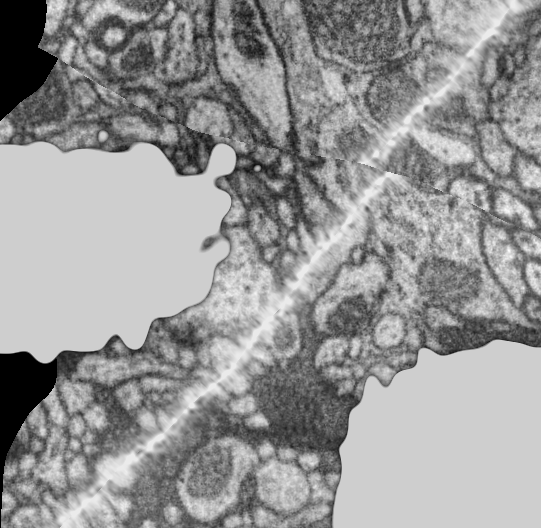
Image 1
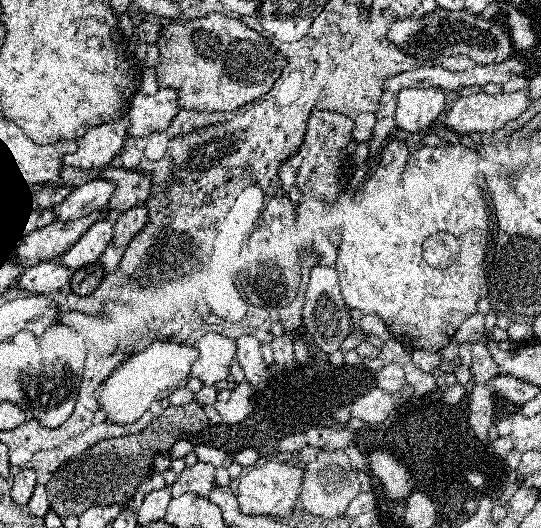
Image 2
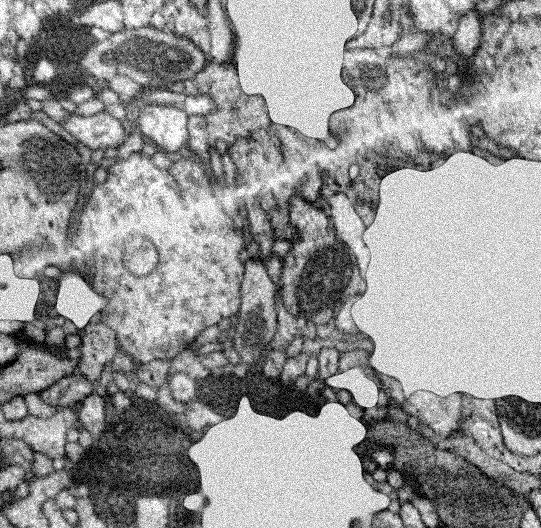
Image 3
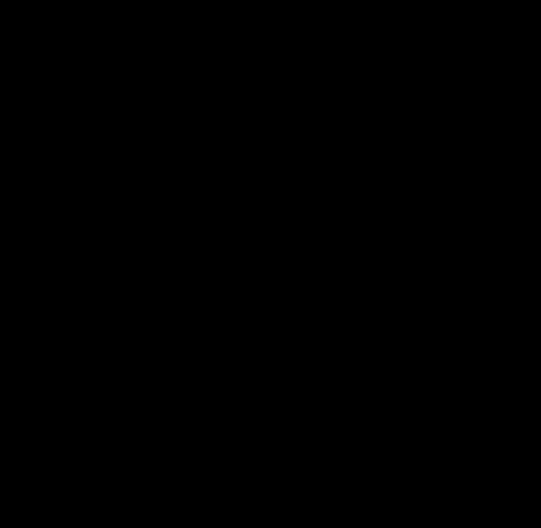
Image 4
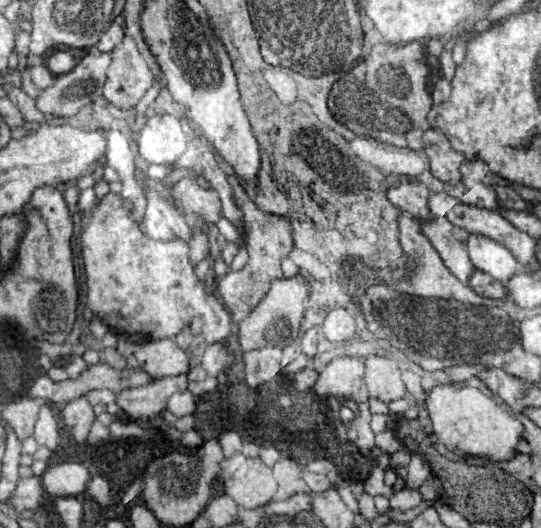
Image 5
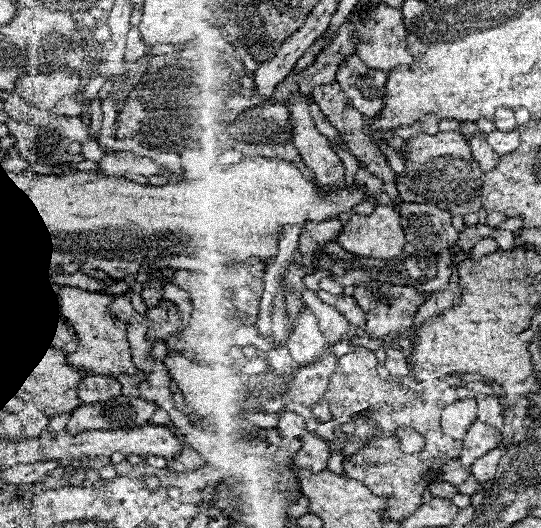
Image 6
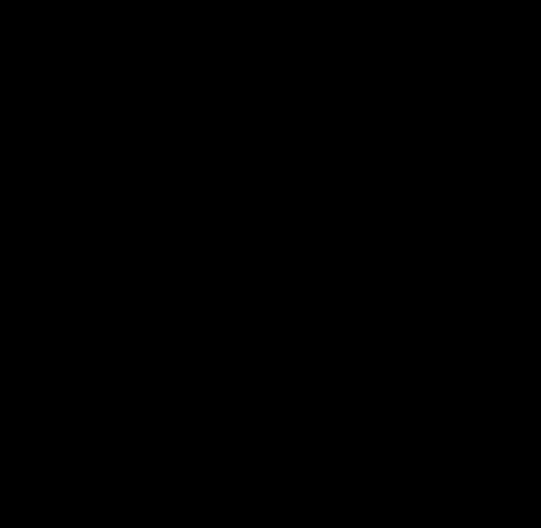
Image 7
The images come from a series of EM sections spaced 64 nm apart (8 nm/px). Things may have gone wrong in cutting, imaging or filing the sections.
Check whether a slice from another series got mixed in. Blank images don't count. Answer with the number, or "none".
6

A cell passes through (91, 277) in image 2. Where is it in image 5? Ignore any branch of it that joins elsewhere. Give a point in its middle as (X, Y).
(483, 283)

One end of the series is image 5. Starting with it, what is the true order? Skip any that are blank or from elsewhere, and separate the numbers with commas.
5, 1, 2, 3

